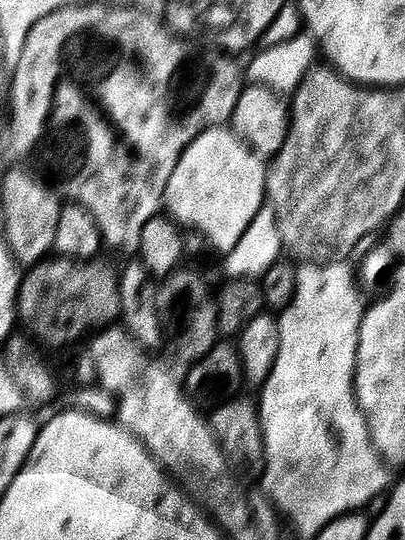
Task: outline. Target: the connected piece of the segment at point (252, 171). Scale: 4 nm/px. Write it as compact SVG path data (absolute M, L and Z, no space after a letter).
M229 126L209 127L187 145L185 153L180 157L168 181L164 200L165 210L167 212L170 210L169 216L183 228L194 227L190 229L203 236L211 248L215 247L220 253L227 253L239 245L240 239L248 232L253 219L267 202L267 170L267 160L257 155L253 148L239 135L234 134Z

